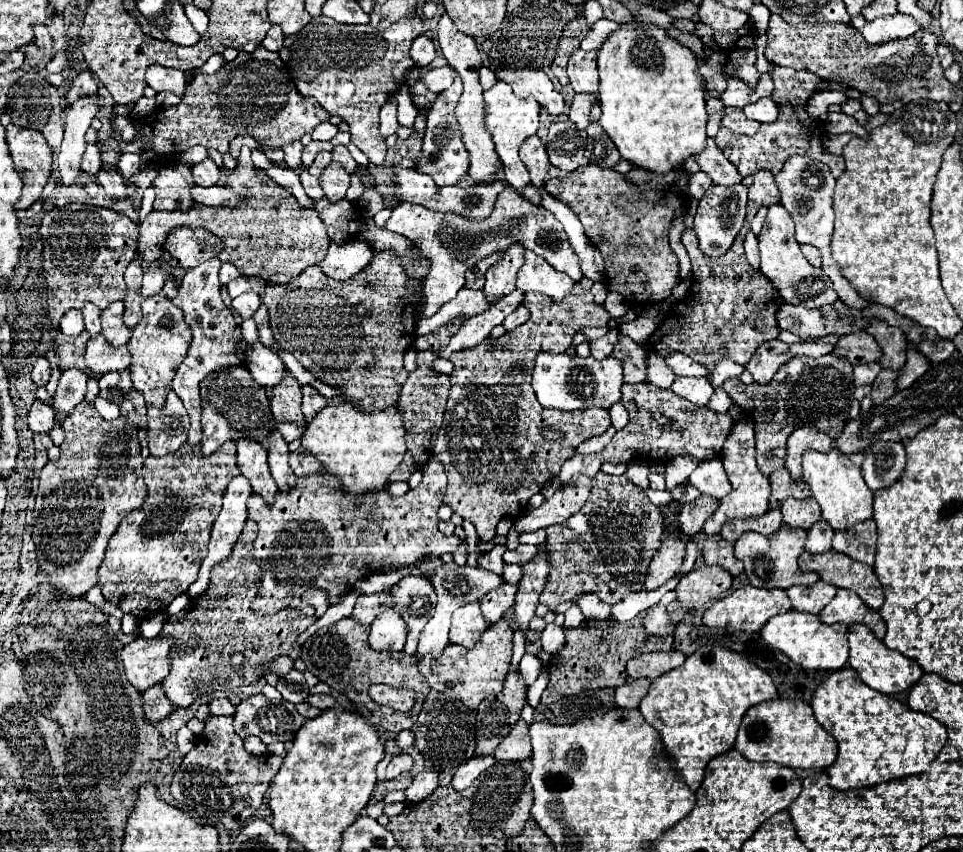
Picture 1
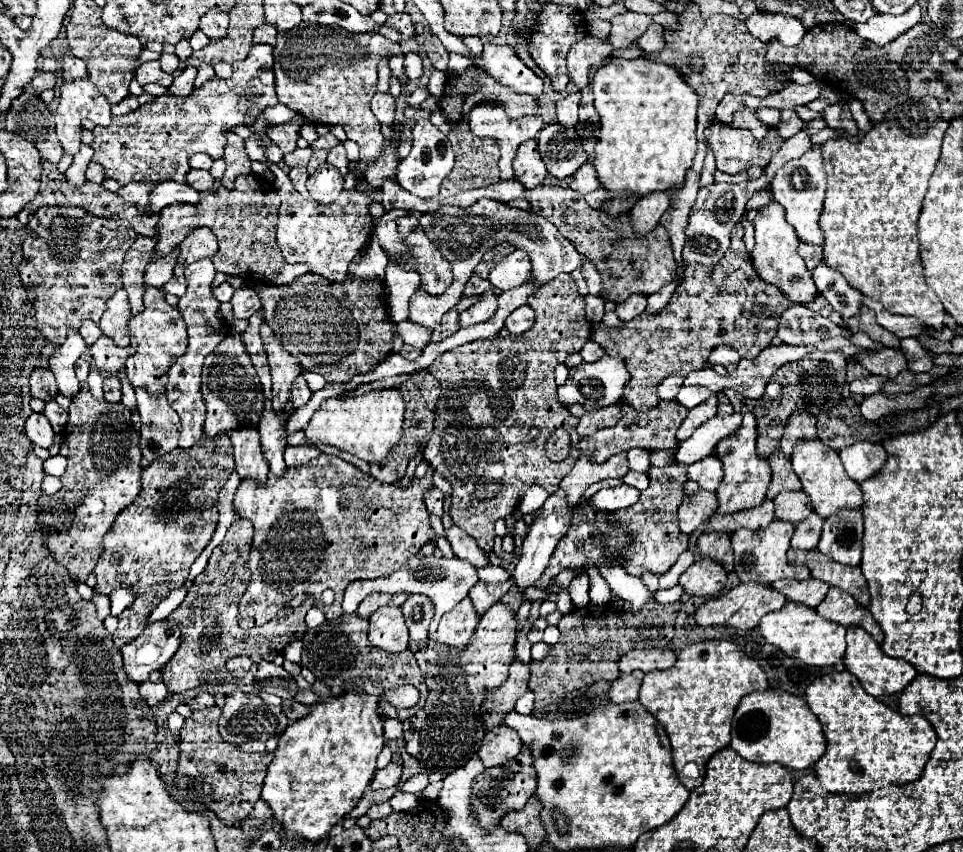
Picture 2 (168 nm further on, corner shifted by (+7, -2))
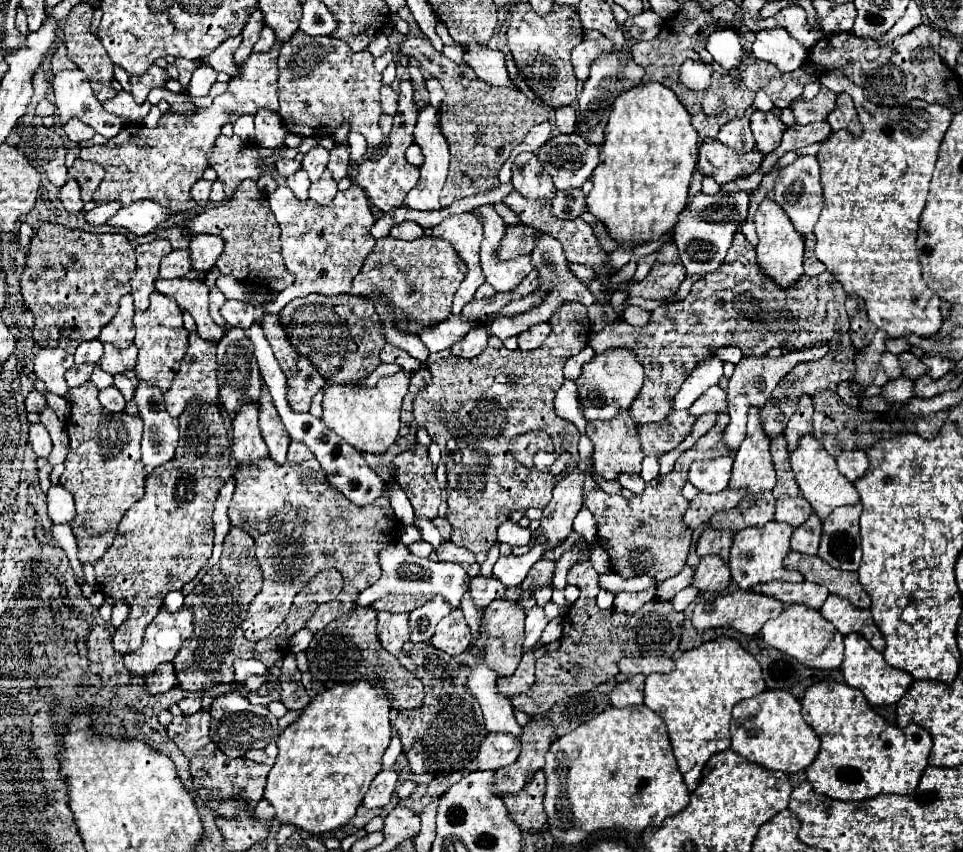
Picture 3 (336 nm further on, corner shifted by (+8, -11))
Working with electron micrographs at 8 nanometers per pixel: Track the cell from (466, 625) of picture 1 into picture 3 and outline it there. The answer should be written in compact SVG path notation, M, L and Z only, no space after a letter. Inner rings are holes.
M453 608L451 614L445 616L437 624L431 642L435 648L439 648L451 656L457 656L469 648L469 644L471 644L469 638L471 638L471 634L463 620L463 614L459 612L459 608Z

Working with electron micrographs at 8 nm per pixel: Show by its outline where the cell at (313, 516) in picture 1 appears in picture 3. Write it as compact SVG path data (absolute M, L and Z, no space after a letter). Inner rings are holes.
M267 456L257 464L239 464L233 478L237 488L229 504L229 520L233 526L251 534L263 570L263 590L255 596L243 622L247 640L267 638L285 620L297 590L325 568L339 570L345 586L334 600L321 604L306 622L305 628L312 633L349 612L359 594L379 580L379 552L395 542L401 526L389 500L377 500L367 508L355 508L355 504L339 496L339 492L323 480L323 472L315 458L301 464L285 462L279 466Z

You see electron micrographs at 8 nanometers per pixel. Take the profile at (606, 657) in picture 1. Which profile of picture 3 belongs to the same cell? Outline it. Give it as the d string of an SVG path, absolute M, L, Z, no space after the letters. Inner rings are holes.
M589 560L575 564L567 574L567 582L575 584L581 594L563 616L561 646L559 650L547 652L537 660L535 684L527 692L513 696L513 708L529 716L543 716L557 700L593 690L595 686L615 678L617 662L623 656L635 656L639 652L639 656L651 654L671 658L679 650L683 612L675 612L671 602L653 598L633 616L613 608L601 610L595 604L595 568Z

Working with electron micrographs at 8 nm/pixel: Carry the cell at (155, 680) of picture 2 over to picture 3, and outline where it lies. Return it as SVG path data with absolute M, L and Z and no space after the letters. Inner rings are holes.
M173 662L159 664L159 668L153 674L149 674L145 680L147 680L147 692L151 692L155 696L171 690L171 686L177 686L177 676L175 676Z

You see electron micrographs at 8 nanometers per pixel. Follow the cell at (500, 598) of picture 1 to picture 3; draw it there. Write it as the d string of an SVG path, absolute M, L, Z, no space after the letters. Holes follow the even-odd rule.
M475 576L469 582L469 592L479 610L485 610L493 600L505 596L505 586L495 576Z

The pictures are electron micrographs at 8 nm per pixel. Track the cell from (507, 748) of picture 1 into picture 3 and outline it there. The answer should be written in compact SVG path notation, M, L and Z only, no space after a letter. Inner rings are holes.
M489 734L479 748L479 770L499 770L517 760L521 742L513 734Z

